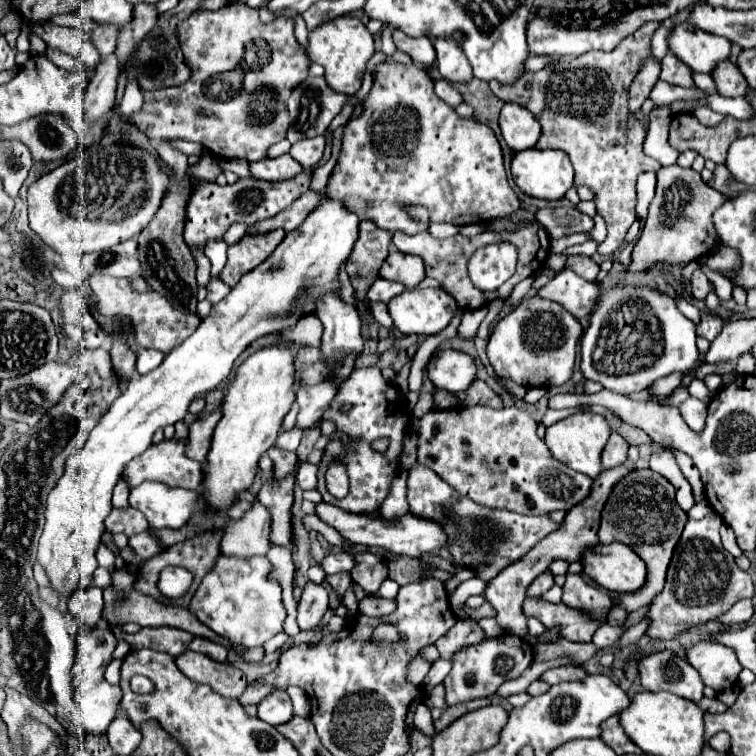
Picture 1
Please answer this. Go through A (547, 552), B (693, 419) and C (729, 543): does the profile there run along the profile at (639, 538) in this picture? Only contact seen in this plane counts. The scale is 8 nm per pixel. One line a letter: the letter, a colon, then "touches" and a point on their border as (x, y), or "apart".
A: touches (605, 503)
B: apart
C: apart

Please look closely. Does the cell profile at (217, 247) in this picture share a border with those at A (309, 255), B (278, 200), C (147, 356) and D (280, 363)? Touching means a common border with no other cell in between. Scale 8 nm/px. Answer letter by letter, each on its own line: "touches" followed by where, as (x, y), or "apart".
A: apart
B: touches (211, 238)
C: apart
D: apart

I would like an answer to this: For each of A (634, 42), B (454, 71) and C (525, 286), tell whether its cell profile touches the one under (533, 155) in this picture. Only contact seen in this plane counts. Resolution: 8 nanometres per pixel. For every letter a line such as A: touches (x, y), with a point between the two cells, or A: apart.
A: touches (567, 157)
B: apart
C: apart

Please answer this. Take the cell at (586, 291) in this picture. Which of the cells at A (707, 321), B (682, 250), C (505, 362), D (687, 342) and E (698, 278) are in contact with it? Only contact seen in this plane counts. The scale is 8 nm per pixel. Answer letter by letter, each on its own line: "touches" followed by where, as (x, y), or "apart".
A: apart
B: apart
C: touches (561, 305)
D: touches (595, 301)
E: apart

